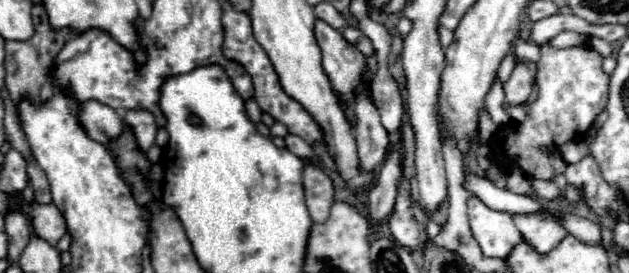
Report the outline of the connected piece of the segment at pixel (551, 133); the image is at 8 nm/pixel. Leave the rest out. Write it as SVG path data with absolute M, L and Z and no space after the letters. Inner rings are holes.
M544 44L542 58L538 62L538 98L530 104L528 118L522 124L500 128L492 138L492 152L496 162L502 164L510 160L528 176L544 180L550 180L556 172L562 172L562 164L566 162L560 158L556 146L582 138L586 134L582 130L588 130L594 118L606 108L610 76L602 70L602 60L604 58L592 46L558 50ZM540 146L554 150L554 156L542 154Z

